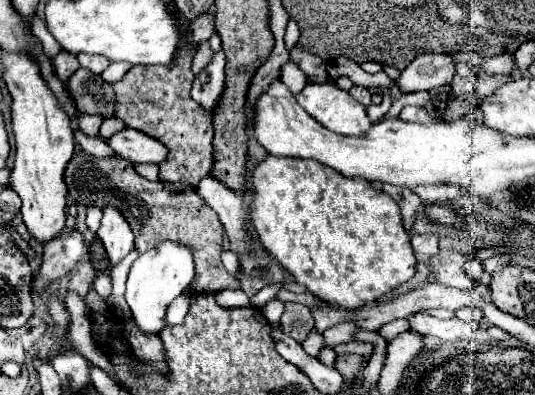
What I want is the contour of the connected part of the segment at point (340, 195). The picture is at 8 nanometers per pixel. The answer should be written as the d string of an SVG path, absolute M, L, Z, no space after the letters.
M268 156L266 160L262 160L254 172L250 174L248 178L248 184L254 188L254 202L250 206L250 222L252 222L252 228L260 240L260 244L264 246L264 250L268 254L272 254L274 260L278 260L292 276L298 284L306 286L308 292L312 292L316 298L324 300L324 302L330 302L330 304L336 304L340 308L348 308L348 310L354 310L354 308L360 308L364 304L374 304L382 298L382 294L386 294L388 290L404 284L406 280L410 280L414 276L414 266L416 266L416 256L414 256L414 250L410 246L410 238L402 226L402 216L400 216L400 208L396 206L396 202L384 194L382 190L376 190L372 188L372 184L368 180L362 180L362 178L346 178L342 174L336 174L336 170L328 170L328 166L320 166L320 162L308 162L304 158L278 158L278 156Z

